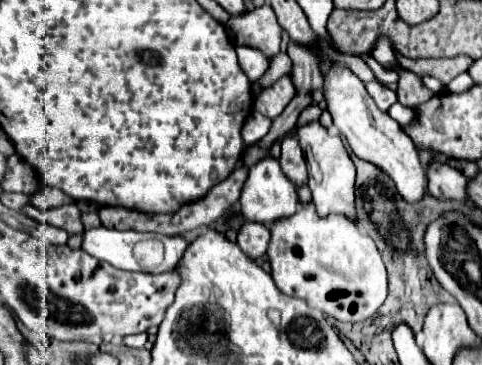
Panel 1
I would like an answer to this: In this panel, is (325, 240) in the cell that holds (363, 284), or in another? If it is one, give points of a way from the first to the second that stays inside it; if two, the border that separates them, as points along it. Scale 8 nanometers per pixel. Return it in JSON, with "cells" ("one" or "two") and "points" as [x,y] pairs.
{"cells":"one","points":[[343,264]]}

